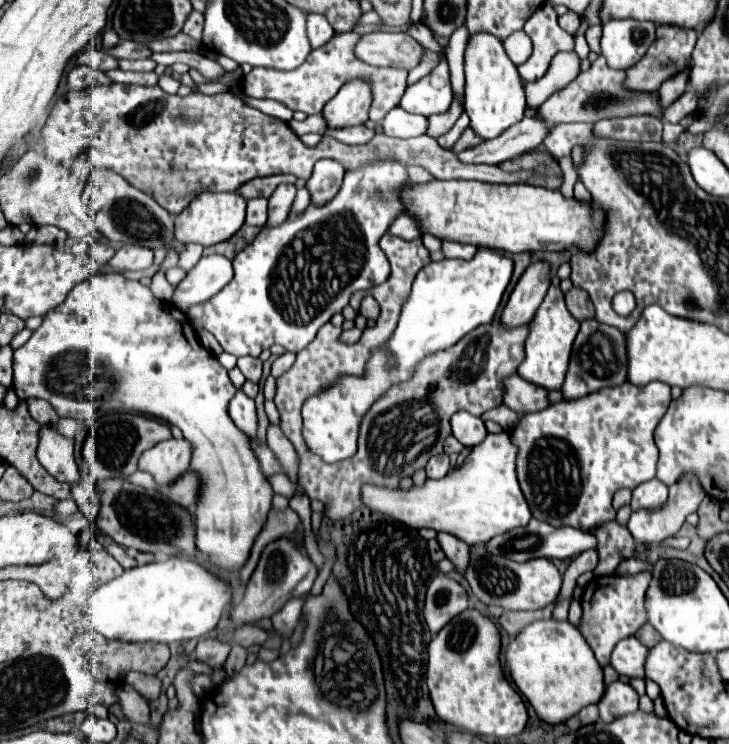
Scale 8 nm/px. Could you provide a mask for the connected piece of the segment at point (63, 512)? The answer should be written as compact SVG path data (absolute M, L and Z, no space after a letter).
M67 498L67 500L55 502L53 510L55 510L55 514L59 514L59 516L69 516L69 514L77 512L77 504L75 504L71 498Z

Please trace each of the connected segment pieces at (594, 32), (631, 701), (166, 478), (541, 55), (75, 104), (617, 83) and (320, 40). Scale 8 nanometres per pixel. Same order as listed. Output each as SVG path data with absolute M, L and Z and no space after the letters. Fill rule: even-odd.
M589 26L587 32L585 32L585 38L587 38L587 44L589 48L599 54L601 48L599 48L599 40L601 40L601 26Z
M623 680L611 682L607 686L603 700L599 702L599 712L601 712L603 722L613 722L613 720L627 716L629 712L637 712L637 710L639 710L639 696Z
M165 440L149 448L145 454L141 454L137 470L149 472L161 488L165 484L173 484L181 472L189 470L189 460L191 460L191 446L187 440Z
M545 2L541 8L533 12L533 16L525 22L523 30L533 42L533 54L529 56L527 62L517 66L525 82L539 80L547 72L549 62L557 52L563 50L569 52L575 46L573 36L567 34L563 28L559 28L557 12L549 2Z
M111 84L111 86L93 86L81 92L69 90L65 96L57 100L53 106L45 130L43 130L43 148L45 154L61 164L71 164L75 156L81 152L87 152L91 146L97 146L105 158L109 160L109 166L119 172L131 186L137 190L153 196L169 214L183 212L195 196L201 192L235 192L241 184L259 178L259 176L271 176L271 174L293 174L297 178L307 180L313 172L313 166L317 160L329 158L337 160L345 170L361 168L361 164L373 164L373 160L397 160L405 166L421 166L425 168L433 178L437 180L479 180L479 182L493 182L493 184L519 184L529 178L529 172L503 172L499 166L489 164L461 164L457 160L457 154L451 150L445 150L437 144L435 138L423 134L419 138L389 138L383 132L377 132L375 138L361 146L349 146L341 144L339 140L333 140L331 136L323 136L321 142L313 148L305 146L299 136L279 118L267 116L259 112L257 108L247 106L241 98L237 98L231 92L217 94L217 96L205 96L199 92L191 92L189 96L171 96L165 94L159 86L125 86L125 84Z
M599 56L595 62L591 62L591 68L581 72L569 86L549 96L541 108L539 116L545 118L547 124L559 124L559 122L597 122L603 118L625 118L625 116L655 116L661 120L663 106L657 96L633 96L633 92L625 92L621 88L621 80L625 80L625 72L617 72L605 64L605 58Z
M307 14L307 38L309 38L311 48L323 46L325 42L329 42L333 38L331 26L329 26L325 16L321 16L321 14Z

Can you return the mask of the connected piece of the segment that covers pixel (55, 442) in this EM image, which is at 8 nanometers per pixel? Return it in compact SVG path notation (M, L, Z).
M53 426L41 428L37 458L41 466L59 482L67 482L71 486L81 484L81 474L73 456L73 440L57 434Z

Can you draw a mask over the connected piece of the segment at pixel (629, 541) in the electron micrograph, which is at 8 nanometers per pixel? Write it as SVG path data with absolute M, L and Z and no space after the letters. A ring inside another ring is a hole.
M615 520L599 526L595 530L597 536L597 550L599 550L599 564L595 568L597 576L609 576L615 568L635 556L635 540L627 532L625 526L619 526Z

